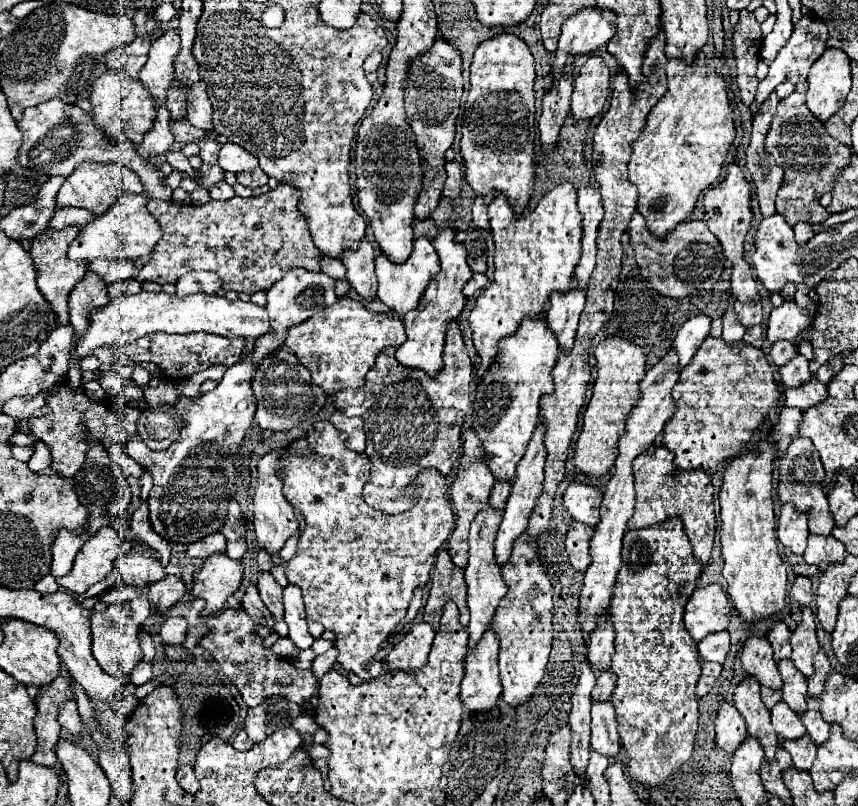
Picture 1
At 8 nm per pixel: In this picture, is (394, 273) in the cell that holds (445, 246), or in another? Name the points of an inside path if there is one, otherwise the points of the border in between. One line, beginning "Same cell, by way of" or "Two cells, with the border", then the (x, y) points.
Two cells, with the border (417, 306), (419, 305), (420, 298), (423, 297), (424, 290), (427, 289), (427, 285), (440, 271), (439, 256), (436, 249), (432, 246), (431, 239)

